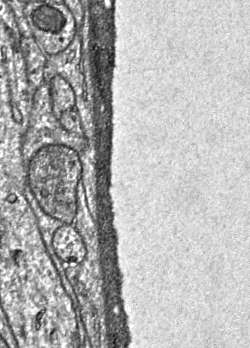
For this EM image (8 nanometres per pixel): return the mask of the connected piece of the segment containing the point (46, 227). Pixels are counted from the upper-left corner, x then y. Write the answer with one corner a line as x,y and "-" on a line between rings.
28,184
25,185
23,193
36,216
37,224
38,224
41,236
43,238
43,241
45,243
47,252
59,273
62,285
66,293
70,296
72,300
72,305
76,313
76,316
80,316
79,314
80,307
79,307
77,297
75,295
75,292
73,290
71,283
69,282
65,274
65,263
57,256
52,245
54,232
56,231
57,228
59,228
65,223
61,221
60,219
54,218
51,215
47,214
41,208
38,200
36,199
34,193
32,192

